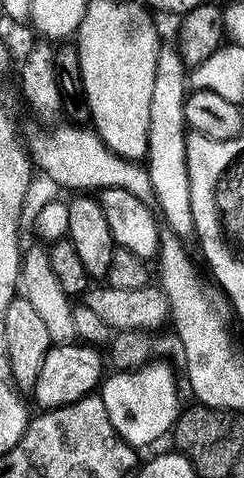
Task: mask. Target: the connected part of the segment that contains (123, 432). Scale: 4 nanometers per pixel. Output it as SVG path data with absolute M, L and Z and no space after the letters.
M150 361L144 367L136 371L117 371L111 374L100 384L99 394L103 405L107 411L107 417L115 429L115 433L125 443L130 443L134 449L149 447L156 439L161 439L174 430L179 419L177 411L177 383L173 380L173 371L169 367L164 367L161 363Z

